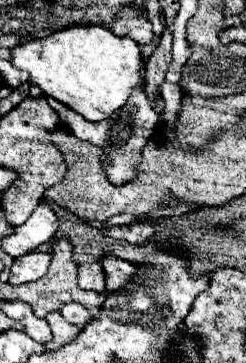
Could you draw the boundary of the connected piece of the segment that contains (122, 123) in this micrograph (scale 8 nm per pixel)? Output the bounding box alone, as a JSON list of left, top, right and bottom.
[48,87,160,187]

